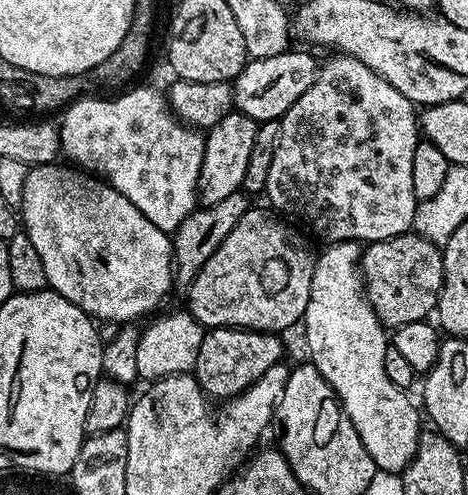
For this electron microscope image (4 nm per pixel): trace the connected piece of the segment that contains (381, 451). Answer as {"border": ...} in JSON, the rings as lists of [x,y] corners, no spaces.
{"border":[[[334,241],[324,248],[315,257],[311,295],[303,318],[308,360],[341,400],[347,419],[359,431],[359,439],[363,439],[363,447],[367,447],[367,455],[371,455],[378,470],[400,474],[417,453],[417,441],[423,432],[422,414],[416,404],[409,402],[410,394],[387,379],[383,359],[391,341],[386,326],[365,298],[365,282],[361,279],[362,242]]]}

